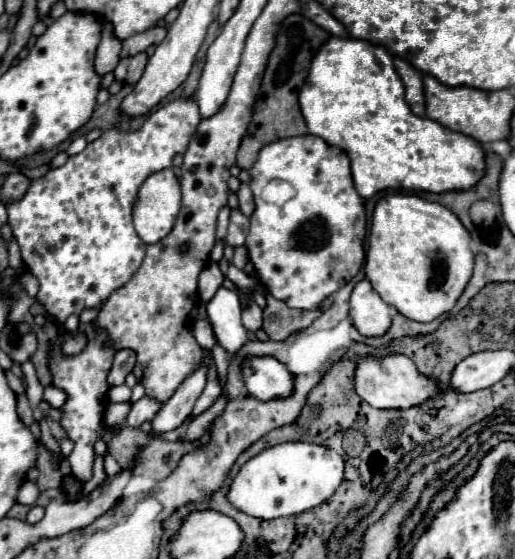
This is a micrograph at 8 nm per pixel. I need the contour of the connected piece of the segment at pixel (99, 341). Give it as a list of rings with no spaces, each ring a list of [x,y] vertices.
[[[92,323],[78,327],[76,333],[84,331],[88,335],[88,345],[80,355],[74,357],[62,357],[60,353],[60,343],[54,345],[52,351],[52,359],[50,359],[50,369],[52,369],[52,377],[54,377],[54,387],[60,387],[66,395],[68,401],[62,405],[64,417],[62,417],[62,427],[66,429],[68,437],[76,443],[74,451],[68,455],[68,461],[72,465],[72,475],[80,481],[86,483],[92,477],[92,465],[94,465],[94,441],[98,439],[98,427],[102,425],[102,413],[106,409],[106,401],[108,401],[108,371],[112,367],[112,357],[114,351],[108,349],[104,345],[104,335],[96,333],[92,329]]]

